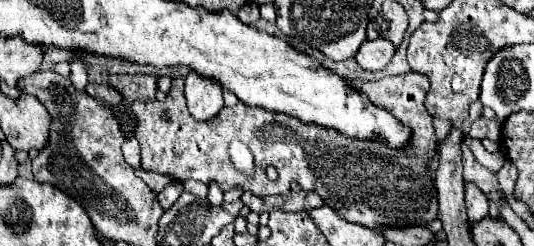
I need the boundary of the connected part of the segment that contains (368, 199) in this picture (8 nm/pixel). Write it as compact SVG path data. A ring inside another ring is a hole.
M411 70L403 76L385 76L375 82L359 78L343 80L353 90L363 92L371 104L387 108L401 124L411 128L409 148L395 150L377 140L363 142L347 138L333 128L305 124L287 114L269 114L243 102L233 108L225 106L207 122L197 122L189 114L183 96L183 80L177 78L163 102L133 102L131 106L137 116L135 138L141 146L141 166L149 172L171 176L177 182L195 178L203 184L217 182L223 190L243 188L257 196L289 194L291 182L297 180L303 190L317 192L325 204L347 222L371 230L425 226L437 220L437 190L429 176L429 162L435 156L437 138L431 116L423 106L431 84L429 78ZM269 166L277 170L277 180L267 178L265 170Z

